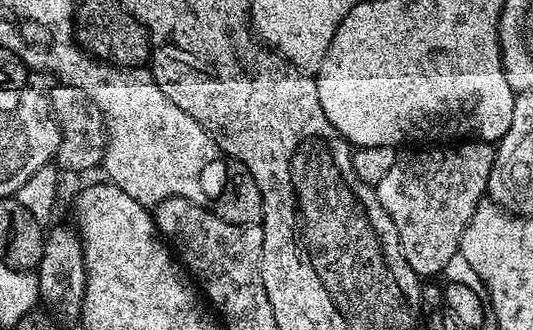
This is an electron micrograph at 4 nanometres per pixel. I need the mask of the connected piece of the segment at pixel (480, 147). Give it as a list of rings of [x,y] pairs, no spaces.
[[[462,140],[448,147],[421,147],[398,156],[395,167],[375,187],[383,211],[391,215],[403,259],[422,279],[433,279],[458,256],[467,223],[482,204],[496,148],[487,141]]]

